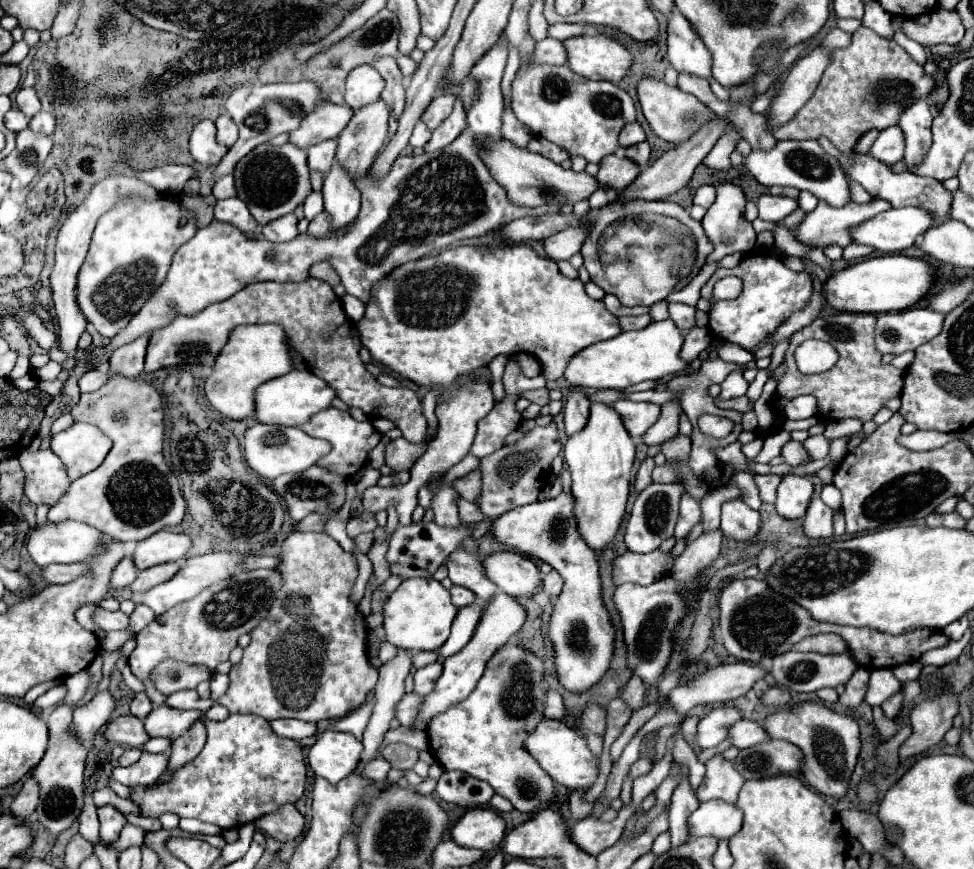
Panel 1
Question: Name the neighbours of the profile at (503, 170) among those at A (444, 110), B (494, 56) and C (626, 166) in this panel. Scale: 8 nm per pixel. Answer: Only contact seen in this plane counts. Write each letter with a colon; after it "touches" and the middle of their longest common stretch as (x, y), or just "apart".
A: apart
B: touches (491, 138)
C: touches (606, 184)

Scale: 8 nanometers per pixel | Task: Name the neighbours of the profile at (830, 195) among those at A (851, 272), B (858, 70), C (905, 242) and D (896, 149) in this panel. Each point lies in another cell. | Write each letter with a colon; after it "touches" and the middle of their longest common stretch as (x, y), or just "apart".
A: apart
B: touches (798, 139)
C: apart
D: apart

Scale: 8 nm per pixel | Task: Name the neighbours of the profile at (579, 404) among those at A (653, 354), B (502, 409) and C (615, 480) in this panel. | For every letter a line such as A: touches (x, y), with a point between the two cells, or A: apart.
A: touches (580, 389)
B: apart
C: touches (585, 424)

